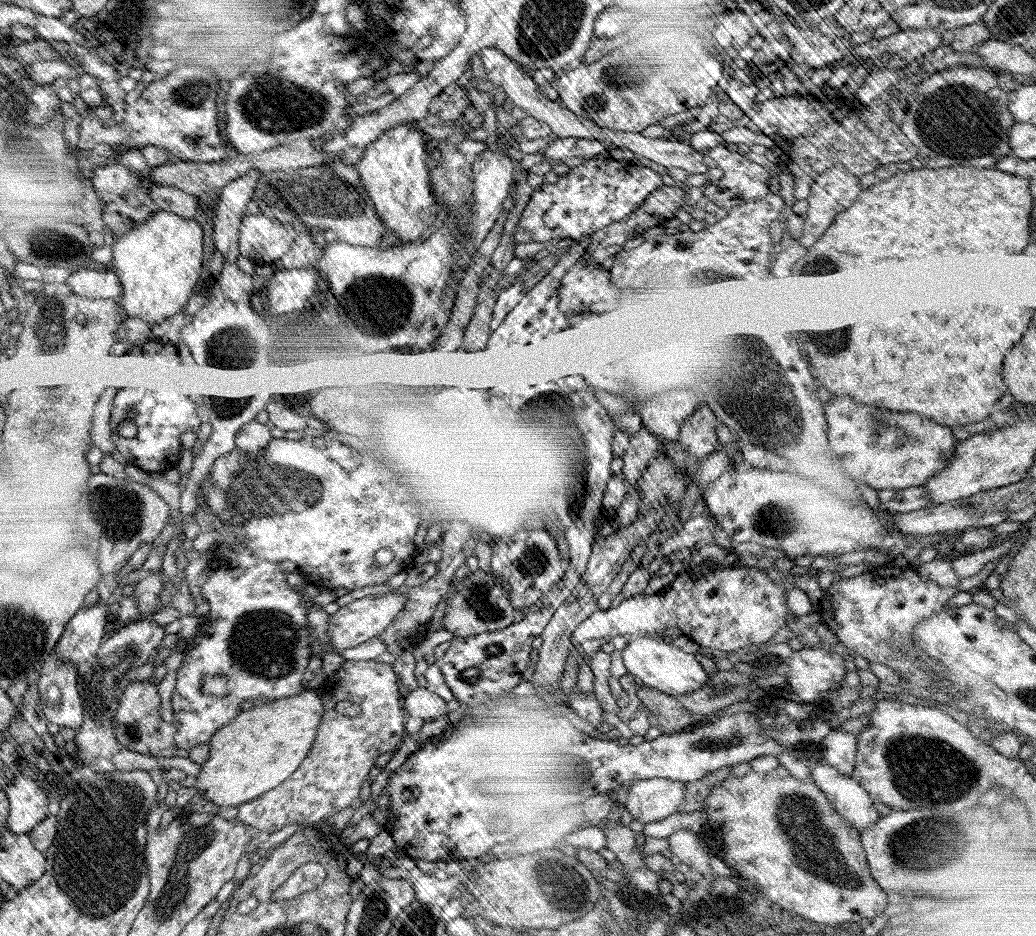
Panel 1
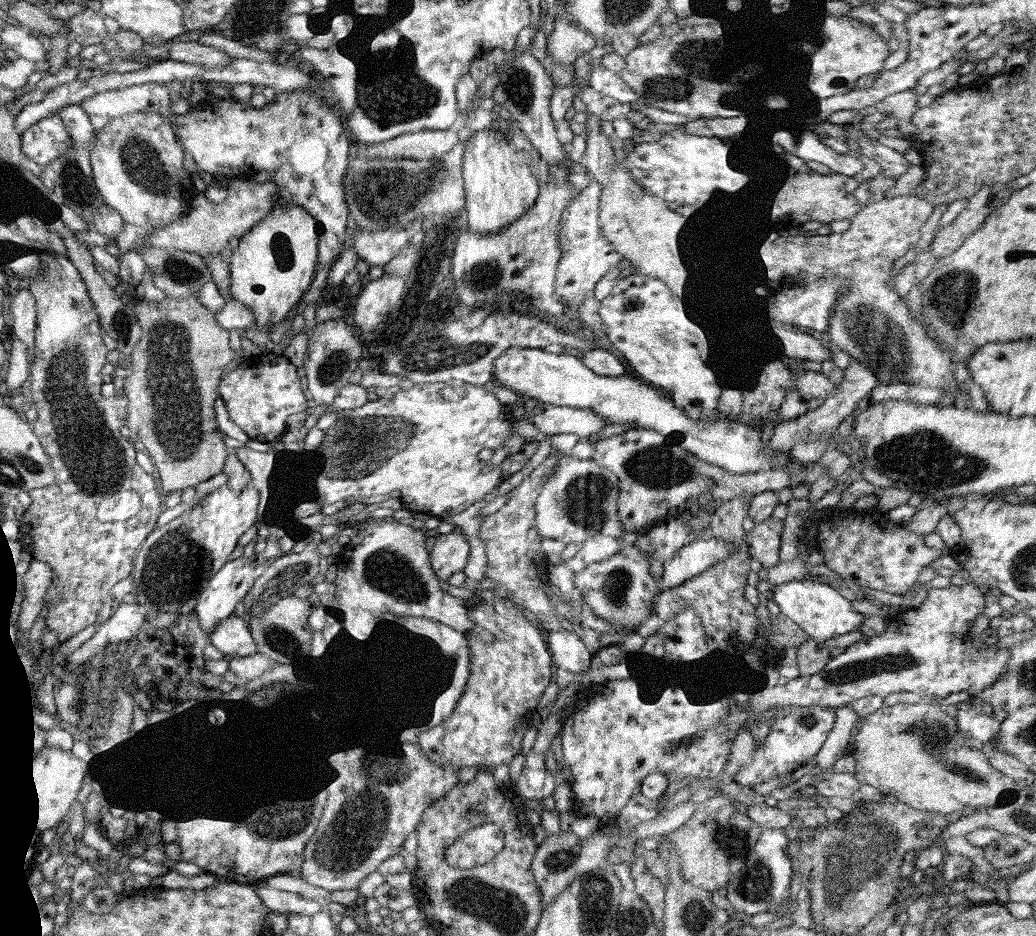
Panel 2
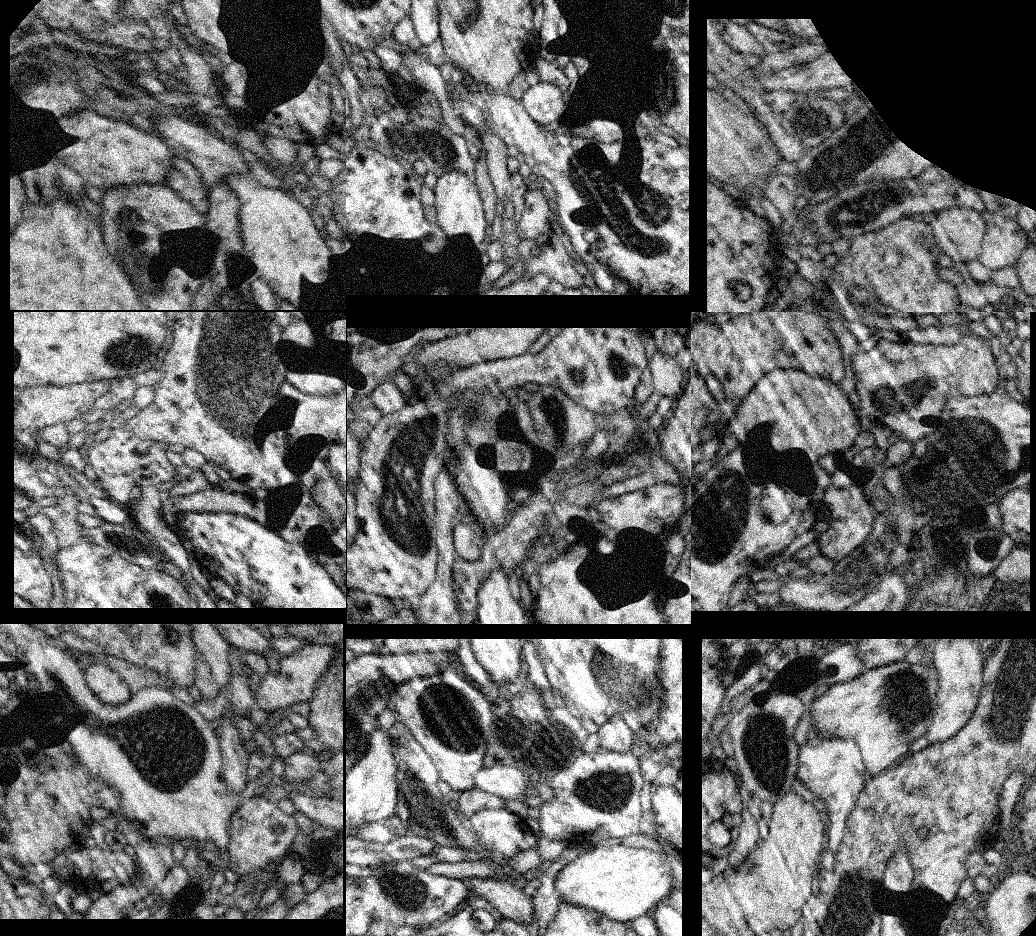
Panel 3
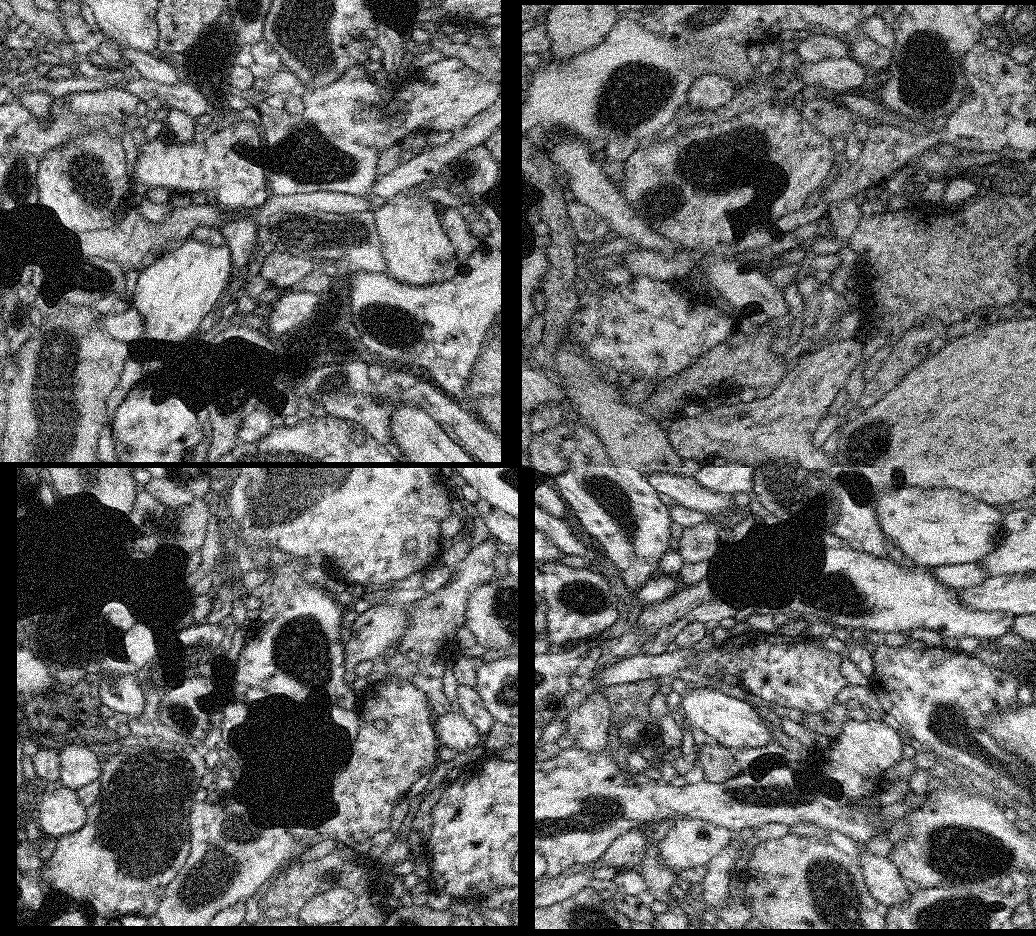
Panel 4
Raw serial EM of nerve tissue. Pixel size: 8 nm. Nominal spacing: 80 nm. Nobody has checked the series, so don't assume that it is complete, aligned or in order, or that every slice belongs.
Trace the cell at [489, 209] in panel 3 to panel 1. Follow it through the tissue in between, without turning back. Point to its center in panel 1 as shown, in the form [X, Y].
[673, 717]

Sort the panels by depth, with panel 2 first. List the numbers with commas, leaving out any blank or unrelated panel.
2, 4, 1, 3

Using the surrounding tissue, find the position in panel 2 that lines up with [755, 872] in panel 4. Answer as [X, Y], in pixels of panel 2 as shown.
[861, 744]

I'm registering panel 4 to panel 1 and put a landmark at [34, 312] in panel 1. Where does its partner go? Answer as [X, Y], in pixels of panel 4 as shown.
[40, 348]

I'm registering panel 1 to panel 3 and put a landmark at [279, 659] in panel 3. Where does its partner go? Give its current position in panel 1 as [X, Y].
[523, 163]

